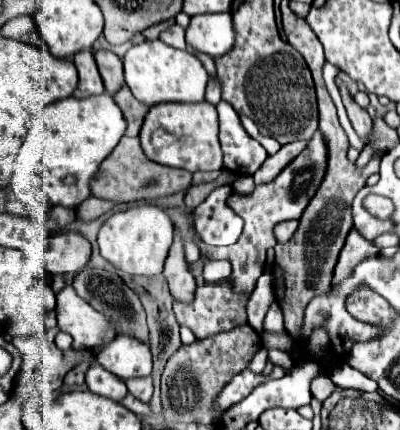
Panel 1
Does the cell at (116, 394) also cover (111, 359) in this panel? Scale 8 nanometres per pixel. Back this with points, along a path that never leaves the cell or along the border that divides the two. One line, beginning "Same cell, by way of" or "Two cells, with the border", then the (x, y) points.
Two cells, with the border (94, 361), (99, 361), (99, 364), (101, 364), (103, 368), (106, 368), (109, 372), (112, 372), (121, 380), (126, 381)

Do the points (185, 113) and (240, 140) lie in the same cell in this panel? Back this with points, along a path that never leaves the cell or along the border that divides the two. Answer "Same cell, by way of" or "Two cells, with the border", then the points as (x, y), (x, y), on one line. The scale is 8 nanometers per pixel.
Two cells, with the border (216, 105), (220, 124), (220, 132), (218, 135), (218, 139), (224, 154), (224, 168)

